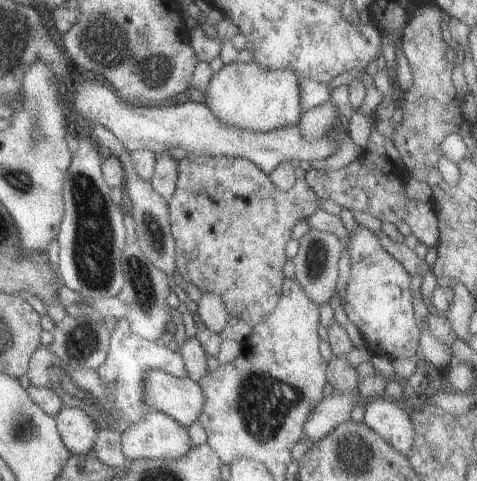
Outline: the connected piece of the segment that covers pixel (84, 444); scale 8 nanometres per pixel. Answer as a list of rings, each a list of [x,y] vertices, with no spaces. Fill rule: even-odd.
[[[63,406],[53,417],[58,436],[70,454],[89,454],[97,437],[96,422],[76,407]]]

